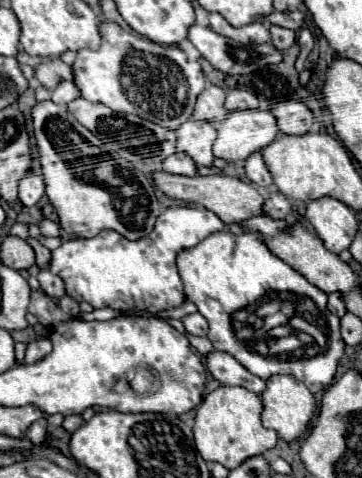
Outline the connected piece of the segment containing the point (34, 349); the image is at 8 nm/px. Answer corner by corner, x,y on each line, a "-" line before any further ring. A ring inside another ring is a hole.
47,338
33,340
33,342
27,346
27,352
25,352
25,362
23,362
23,364
35,364
35,362
43,360
49,352
51,352
51,342
49,342

